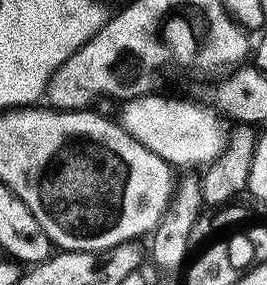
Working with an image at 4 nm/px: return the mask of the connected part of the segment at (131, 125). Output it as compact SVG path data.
M160 93L127 100L120 117L119 126L152 153L170 166L199 167L204 169L219 159L230 140L231 126L225 116L212 107L200 107L190 101L162 97Z

